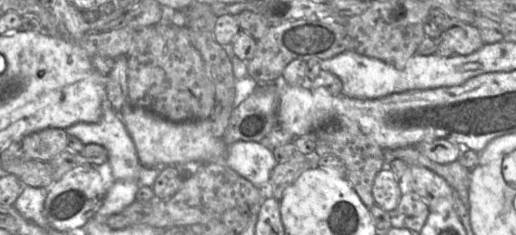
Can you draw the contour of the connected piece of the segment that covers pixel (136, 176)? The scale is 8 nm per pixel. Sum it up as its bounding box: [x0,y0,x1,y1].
[65,99,162,187]

